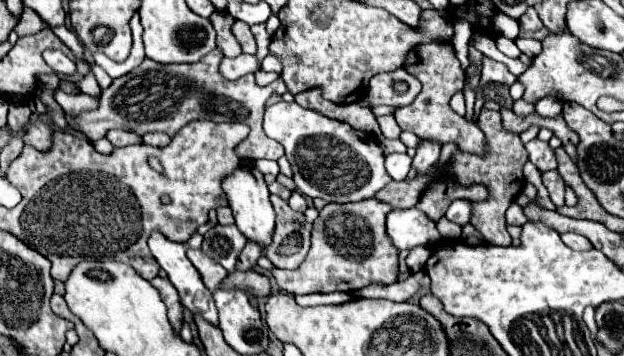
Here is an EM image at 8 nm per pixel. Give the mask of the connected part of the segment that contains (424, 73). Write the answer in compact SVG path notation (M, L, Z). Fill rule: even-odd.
M446 41L442 45L428 43L422 47L414 47L414 51L410 51L410 55L406 59L406 67L414 77L418 77L418 81L422 83L422 91L420 91L418 99L414 99L414 103L396 109L394 117L400 125L400 129L412 131L422 139L430 139L440 145L456 143L456 147L460 151L486 157L488 143L486 143L486 137L480 131L480 127L474 123L468 123L464 117L460 117L458 113L454 113L450 109L450 97L464 89L464 69L456 57L454 47L450 45L450 41Z

